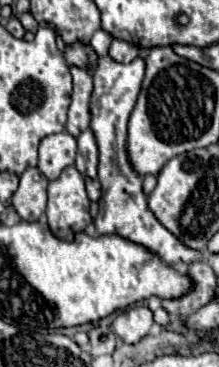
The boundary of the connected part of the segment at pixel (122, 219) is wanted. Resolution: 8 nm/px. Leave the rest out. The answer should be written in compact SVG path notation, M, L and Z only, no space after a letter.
M98 30L90 40L90 46L94 48L94 52L98 56L98 66L92 74L94 92L90 98L90 114L92 114L90 128L96 136L96 144L98 144L98 152L100 152L98 180L102 184L100 214L94 220L96 230L100 234L118 234L136 244L142 244L142 246L150 248L152 252L160 254L160 258L166 264L200 260L198 250L186 248L182 242L178 242L174 238L172 232L168 232L156 220L156 216L148 208L148 196L142 190L144 178L132 168L132 164L128 160L128 116L132 114L136 96L138 96L142 80L144 80L144 60L140 56L136 60L132 60L130 64L120 64L116 60L112 60L108 56L110 42L112 42L112 38L104 30Z

